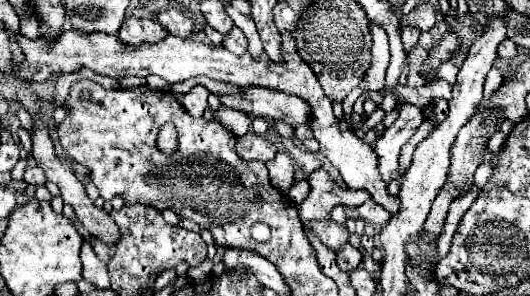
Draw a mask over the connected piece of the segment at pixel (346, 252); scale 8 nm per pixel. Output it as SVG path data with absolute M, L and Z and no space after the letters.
M349 241L345 243L345 247L341 247L339 251L335 251L335 261L337 261L339 269L343 269L345 273L349 273L349 271L353 271L355 267L359 267L361 257L363 257L361 251L355 249Z

